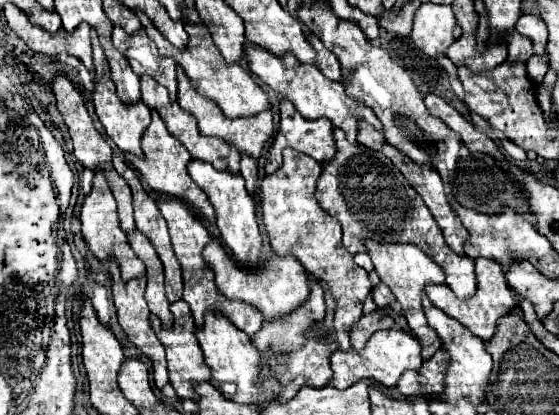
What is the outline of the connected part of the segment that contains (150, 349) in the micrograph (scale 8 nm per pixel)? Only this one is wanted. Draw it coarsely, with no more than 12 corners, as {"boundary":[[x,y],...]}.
{"boundary":[[112,262],[112,298],[128,340],[154,364],[154,384],[168,378],[164,346],[150,326],[146,278],[122,282]]}

